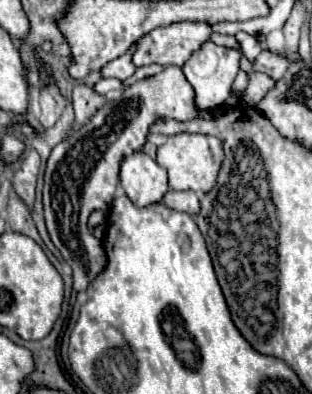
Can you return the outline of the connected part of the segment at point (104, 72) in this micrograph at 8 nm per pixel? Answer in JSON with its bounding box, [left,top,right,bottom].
[101,44,136,80]

